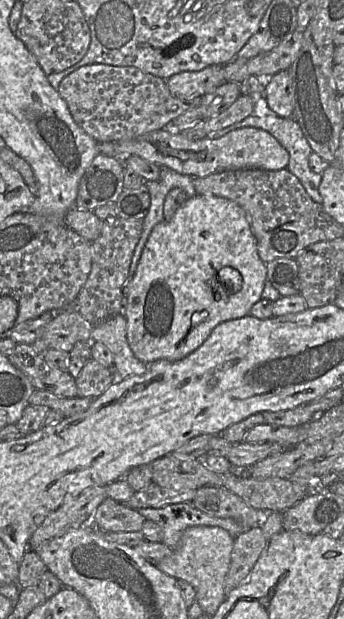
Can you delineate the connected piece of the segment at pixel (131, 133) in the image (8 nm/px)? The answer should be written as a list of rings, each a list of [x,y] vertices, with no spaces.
[[[89,64],[60,83],[59,94],[66,101],[74,121],[98,142],[129,140],[151,131],[167,128],[187,110],[198,108],[202,97],[181,99],[173,96],[166,80],[136,67]]]

